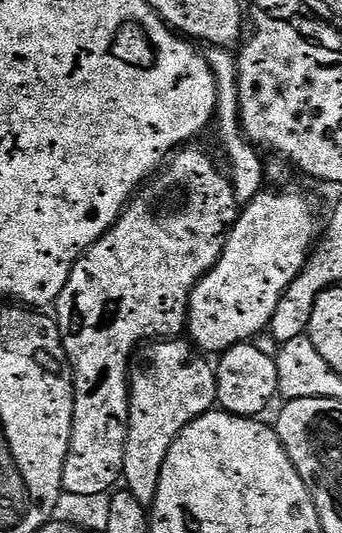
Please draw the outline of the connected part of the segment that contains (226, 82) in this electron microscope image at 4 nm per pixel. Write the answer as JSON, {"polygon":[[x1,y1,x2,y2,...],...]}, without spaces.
{"polygon":[[210,47,206,51,209,67,216,76,217,100,216,112,214,114,213,128,217,130,217,136,225,148,225,154,229,162,227,172,230,176,232,190,235,192,236,202,244,206,262,193,267,180,265,162,261,160,258,147,242,132,241,116,238,112,238,72,234,53,226,47]]}

